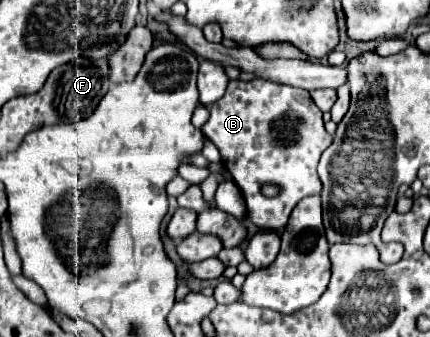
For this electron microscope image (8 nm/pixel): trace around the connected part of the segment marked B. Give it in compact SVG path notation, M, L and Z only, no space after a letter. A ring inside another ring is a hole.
M265 79L229 81L225 95L211 105L211 117L203 125L203 135L209 137L217 145L225 169L231 173L235 185L241 189L247 201L249 221L261 229L277 231L279 227L285 227L293 207L301 199L321 193L321 181L317 177L317 163L319 163L321 153L331 145L333 137L325 131L321 111L315 107L315 103L309 97L309 91L305 89L277 85ZM267 183L277 185L279 195L275 197L263 195L261 187Z

